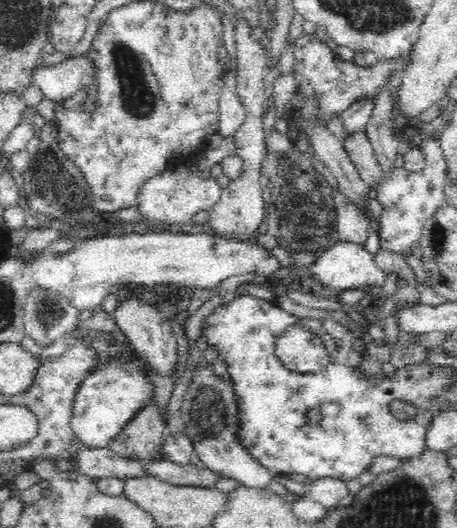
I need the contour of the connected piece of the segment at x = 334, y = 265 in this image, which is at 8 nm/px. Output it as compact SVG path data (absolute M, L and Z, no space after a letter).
M338 242L330 250L326 250L322 256L314 259L308 265L308 272L314 280L317 280L326 289L339 291L340 294L363 286L382 286L386 284L386 275L378 268L373 254L362 246Z

